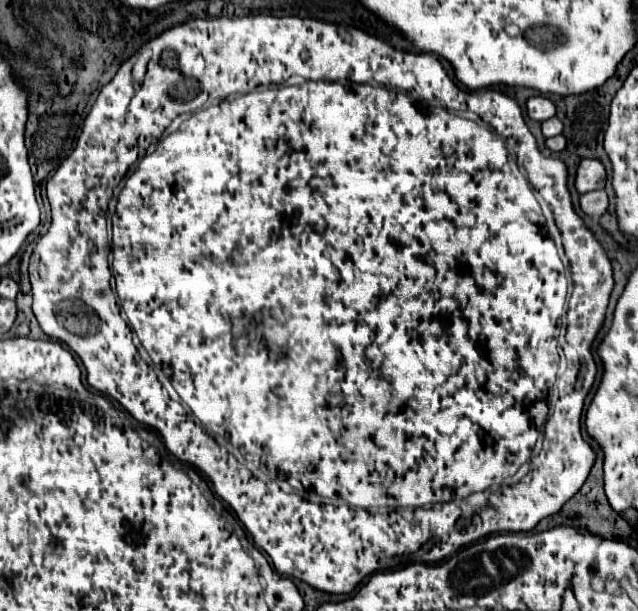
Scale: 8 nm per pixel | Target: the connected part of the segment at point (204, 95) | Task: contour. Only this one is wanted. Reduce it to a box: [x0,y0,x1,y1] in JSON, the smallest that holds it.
[30,16,614,594]

